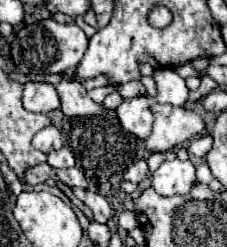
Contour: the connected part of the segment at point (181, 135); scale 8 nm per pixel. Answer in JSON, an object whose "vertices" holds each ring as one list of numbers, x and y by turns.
{"vertices":[[154,104,150,110,154,114,154,130,144,142,148,152,170,152,188,142,192,136,200,134,206,126,200,114,194,114,186,108]]}

